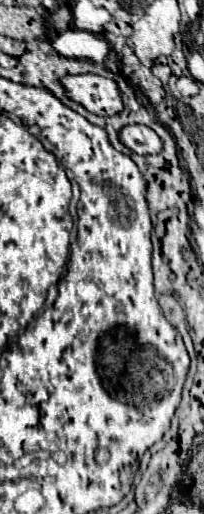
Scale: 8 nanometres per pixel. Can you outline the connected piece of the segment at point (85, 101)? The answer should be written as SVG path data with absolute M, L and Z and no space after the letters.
M85 73L85 75L67 75L61 79L67 95L81 103L87 111L109 117L123 111L123 99L119 85L113 79Z

